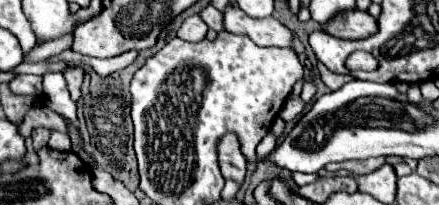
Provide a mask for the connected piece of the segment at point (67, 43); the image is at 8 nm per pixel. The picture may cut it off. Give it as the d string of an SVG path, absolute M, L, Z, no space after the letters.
M74 30L71 34L65 35L64 37L45 42L41 45L36 45L28 56L24 57L24 61L27 62L39 62L47 61L51 56L60 54L61 52L71 49L73 43Z

